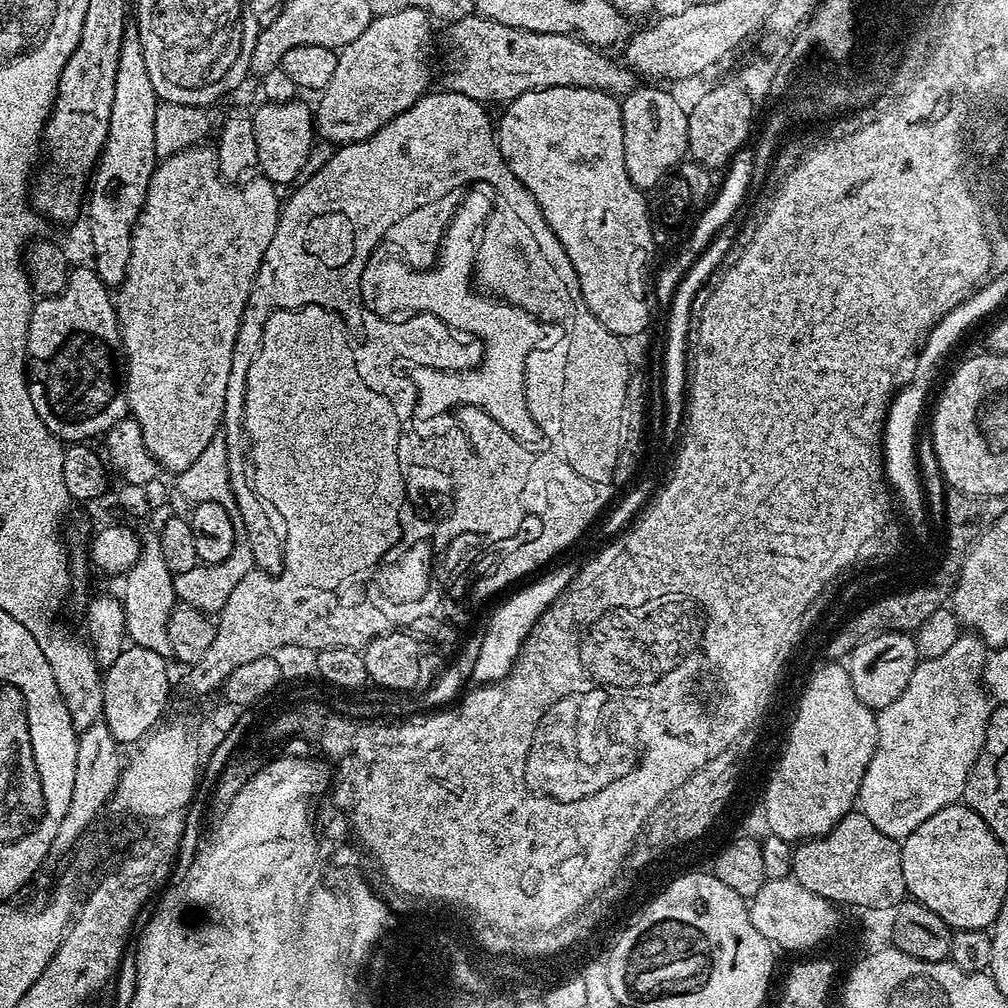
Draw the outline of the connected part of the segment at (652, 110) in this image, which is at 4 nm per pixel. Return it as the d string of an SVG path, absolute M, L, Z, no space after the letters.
M637 86L632 89L632 93L626 97L623 97L620 109L622 110L622 146L624 147L624 153L626 154L626 174L630 174L630 182L634 182L634 186L641 190L652 190L660 179L664 177L667 172L672 171L681 160L685 159L688 150L688 114L685 105L680 105L674 97L668 92L663 92L663 87L652 86L656 88L643 88L643 86Z

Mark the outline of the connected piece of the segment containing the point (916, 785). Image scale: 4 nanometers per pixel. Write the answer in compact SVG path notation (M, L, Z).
M962 632L954 646L941 657L919 661L898 700L877 713L876 749L860 783L858 808L874 826L878 826L878 830L882 830L882 834L902 842L914 834L930 814L938 814L938 810L963 797L966 778L982 750L982 742L986 742L986 726L992 709L983 682L987 657L985 641L976 633Z

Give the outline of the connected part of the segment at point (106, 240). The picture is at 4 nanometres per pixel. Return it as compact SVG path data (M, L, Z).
M125 23L118 72L114 74L114 106L110 106L110 126L104 150L96 161L86 193L86 231L94 244L90 264L110 290L119 288L126 278L132 231L146 202L146 190L158 163L154 142L157 107L158 97L154 82L150 82L150 70L146 70L146 54L142 54L140 31L135 23Z

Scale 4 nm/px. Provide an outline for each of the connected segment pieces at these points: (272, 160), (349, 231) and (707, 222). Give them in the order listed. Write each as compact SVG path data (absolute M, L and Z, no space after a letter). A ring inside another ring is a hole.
M300 98L283 100L281 104L264 102L261 103L261 108L256 113L252 112L250 116L257 147L255 167L259 175L277 186L295 185L298 170L302 169L302 164L306 161L314 143L314 112L301 100Z
M432 90L422 98L418 98L418 102L414 102L414 106L410 106L408 110L402 110L402 114L398 114L390 122L386 122L386 126L379 128L370 138L359 140L353 144L339 145L330 162L326 162L326 166L318 170L306 182L303 182L301 185L295 185L291 189L291 192L293 191L292 197L289 200L285 199L283 201L280 210L278 230L274 230L274 238L270 238L270 246L266 246L266 250L262 254L262 262L258 266L256 281L250 290L250 298L246 302L242 320L238 326L238 338L234 342L234 358L230 362L230 378L226 381L226 406L224 407L224 418L222 421L222 435L225 440L226 454L229 460L230 490L236 495L238 511L242 516L242 521L246 524L253 562L259 571L269 572L271 576L279 575L284 569L284 538L277 521L274 519L273 513L270 511L268 505L260 499L260 495L257 494L255 488L250 483L250 464L246 459L246 437L244 434L244 411L246 410L245 373L250 367L248 360L252 360L254 340L260 340L260 324L264 324L264 316L268 316L268 308L276 308L276 304L304 304L304 300L316 300L316 304L332 304L332 308L340 308L340 312L344 312L344 316L347 316L348 324L358 322L360 315L358 315L355 309L355 299L352 297L352 291L356 288L356 272L360 272L359 264L364 264L364 255L368 248L372 248L374 236L380 232L384 232L384 228L388 228L388 224L392 224L392 220L396 220L396 216L404 216L404 212L408 212L408 208L412 208L412 204L420 204L420 200L432 200L432 196L440 196L440 192L448 192L448 188L452 188L452 184L460 184L460 180L464 180L464 176L468 176L468 180L476 180L476 176L484 176L484 180L492 180L492 184L496 184L496 188L500 188L500 193L502 193L502 202L504 204L501 206L497 216L493 217L492 224L489 224L488 235L485 236L483 248L480 249L480 279L489 288L493 288L489 296L499 298L505 304L512 304L516 308L526 310L531 316L536 317L541 322L547 322L547 320L550 320L550 322L559 322L560 312L564 312L564 308L560 308L560 300L564 300L564 304L568 304L568 308L572 308L572 300L583 300L582 294L576 296L576 290L579 288L578 274L573 274L572 280L564 280L564 276L556 276L556 268L552 268L552 264L548 264L548 260L544 260L544 252L540 252L540 249L543 248L542 241L548 238L550 234L554 234L554 230L550 230L550 226L546 222L546 218L542 214L538 202L534 202L534 194L530 194L530 190L526 190L526 186L522 186L522 182L518 182L518 178L514 178L510 166L506 166L506 162L500 153L499 145L496 142L494 120L488 117L489 109L485 105L478 103L474 98L466 98L466 94L458 94L451 90L443 91L435 92L435 90Z
M748 148L740 149L732 156L732 161L725 169L725 178L720 186L717 187L716 193L713 195L708 207L704 209L702 215L696 220L695 226L692 228L691 234L675 251L674 260L662 269L657 278L654 278L654 296L656 292L657 300L662 303L662 306L669 305L674 296L679 283L685 277L687 271L694 264L695 260L699 258L701 253L709 246L714 236L722 228L726 222L735 219L736 213L742 202L747 199L750 180L752 180L752 168L754 168L753 151Z

